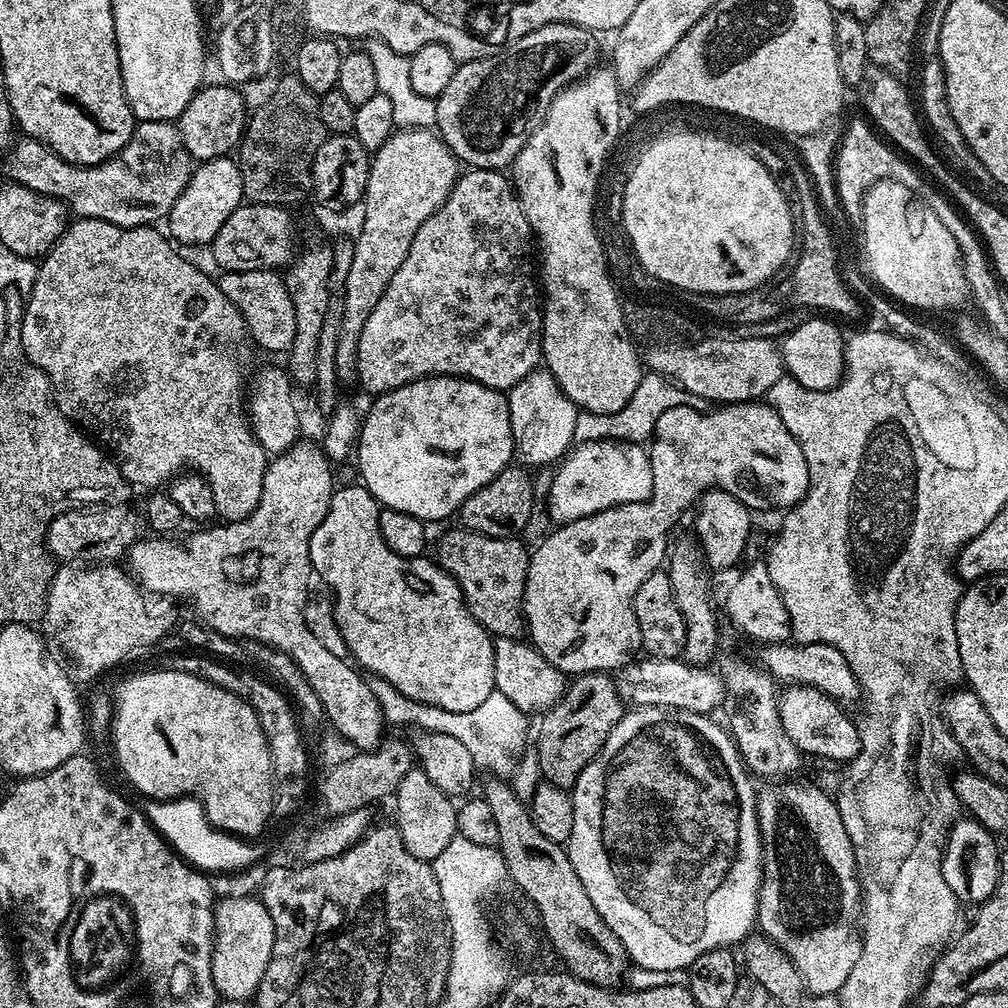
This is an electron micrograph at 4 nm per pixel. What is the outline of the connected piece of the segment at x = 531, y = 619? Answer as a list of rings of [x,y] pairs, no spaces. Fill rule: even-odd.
[[[767,402],[743,404],[725,403],[723,406],[716,406],[707,411],[687,407],[668,409],[658,418],[656,427],[650,437],[651,444],[653,448],[651,448],[651,451],[653,453],[655,453],[654,451],[660,452],[657,456],[654,456],[656,465],[652,477],[651,500],[643,504],[620,504],[616,508],[607,508],[598,514],[590,514],[586,518],[578,518],[569,524],[553,527],[537,543],[541,544],[536,549],[534,547],[531,549],[528,562],[528,577],[526,578],[526,586],[524,587],[524,622],[526,625],[526,636],[532,647],[540,651],[542,658],[546,658],[546,662],[553,664],[562,673],[583,674],[586,672],[603,672],[608,674],[613,670],[623,668],[626,664],[631,664],[633,660],[637,659],[638,653],[642,648],[642,634],[638,630],[638,618],[632,609],[634,594],[638,594],[638,586],[642,586],[642,582],[646,582],[646,578],[650,578],[650,574],[654,574],[665,563],[666,544],[664,548],[664,539],[667,538],[668,531],[675,526],[676,519],[688,507],[689,511],[699,501],[703,493],[710,492],[714,488],[720,488],[724,492],[734,494],[734,498],[738,498],[738,502],[742,502],[750,510],[755,510],[759,513],[758,511],[768,512],[771,508],[791,510],[803,500],[808,489],[808,467],[806,466],[806,458],[802,458],[802,446],[798,446],[798,442],[786,430],[782,418],[778,418],[776,411]]]

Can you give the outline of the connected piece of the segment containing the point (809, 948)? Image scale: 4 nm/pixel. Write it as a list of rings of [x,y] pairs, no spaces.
[[[772,782],[764,789],[759,789],[756,798],[756,817],[760,827],[760,845],[764,847],[764,875],[760,877],[760,897],[758,898],[758,910],[756,919],[758,928],[768,939],[773,940],[780,949],[785,952],[798,966],[806,986],[812,992],[826,995],[827,992],[839,993],[840,987],[850,978],[854,966],[860,960],[862,951],[862,940],[859,935],[856,936],[852,931],[857,931],[858,921],[862,916],[862,897],[860,894],[860,877],[856,870],[856,859],[854,858],[854,846],[850,842],[850,834],[846,834],[846,826],[840,817],[840,808],[836,805],[835,799],[830,795],[814,788],[810,784],[792,784],[796,782]]]

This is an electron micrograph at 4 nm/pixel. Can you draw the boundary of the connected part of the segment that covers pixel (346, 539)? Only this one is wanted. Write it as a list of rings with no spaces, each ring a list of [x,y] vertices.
[[[348,488],[333,491],[326,518],[322,518],[318,530],[314,530],[310,538],[312,571],[317,577],[328,572],[338,630],[342,630],[348,656],[365,673],[384,678],[394,690],[406,694],[406,698],[417,704],[455,712],[475,710],[496,691],[493,637],[470,614],[455,578],[439,563],[428,561],[424,556],[399,556],[382,542],[376,521],[380,508],[375,500],[363,499],[352,496]]]

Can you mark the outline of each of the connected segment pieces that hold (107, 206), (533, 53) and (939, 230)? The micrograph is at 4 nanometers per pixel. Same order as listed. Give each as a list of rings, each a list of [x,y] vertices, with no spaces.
[[[139,121],[133,127],[131,138],[118,155],[94,165],[72,164],[39,140],[31,138],[19,140],[6,156],[8,159],[6,168],[9,174],[7,177],[13,183],[25,185],[27,189],[32,189],[42,196],[58,197],[81,219],[98,218],[123,228],[145,227],[155,223],[158,218],[167,217],[178,194],[186,190],[186,182],[190,182],[194,167],[192,155],[182,144],[179,127],[169,121]]]
[[[547,24],[512,41],[498,54],[481,60],[463,61],[457,67],[454,78],[450,78],[446,90],[435,97],[435,131],[447,148],[456,155],[457,161],[464,163],[465,160],[472,168],[507,169],[530,138],[530,134],[534,134],[537,126],[544,123],[558,93],[592,71],[597,63],[596,55],[600,52],[596,40],[597,33],[591,28],[579,28],[573,24]]]
[[[880,180],[876,182],[876,184],[870,185],[868,191],[863,195],[858,220],[860,224],[864,223],[864,260],[868,263],[868,272],[885,288],[880,287],[893,301],[899,302],[904,306],[909,304],[912,308],[925,308],[928,312],[944,312],[947,308],[962,307],[964,299],[966,301],[969,299],[969,286],[966,282],[966,278],[963,276],[961,257],[953,235],[946,230],[946,227],[942,226],[942,223],[939,222],[938,217],[934,214],[934,210],[928,208],[924,201],[922,201],[919,196],[916,196],[910,189],[906,186],[902,186],[902,182]]]

